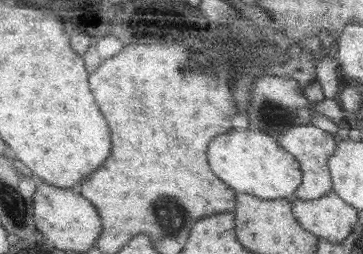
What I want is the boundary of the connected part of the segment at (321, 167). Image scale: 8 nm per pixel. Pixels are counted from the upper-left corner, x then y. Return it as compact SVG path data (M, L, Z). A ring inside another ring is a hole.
M313 124L300 125L289 127L284 133L281 133L280 137L278 137L278 144L288 153L291 153L300 164L303 180L295 193L298 199L318 199L324 197L333 189L328 158L334 153L337 146L336 142L334 142L334 135L323 131Z

